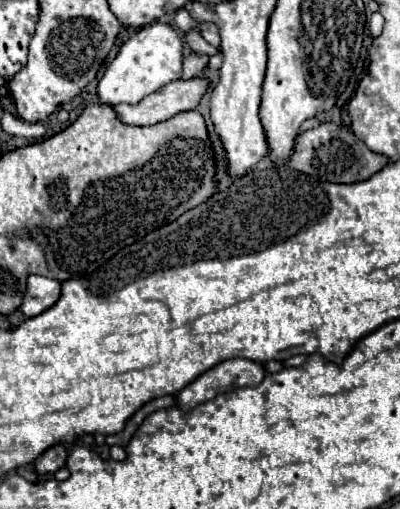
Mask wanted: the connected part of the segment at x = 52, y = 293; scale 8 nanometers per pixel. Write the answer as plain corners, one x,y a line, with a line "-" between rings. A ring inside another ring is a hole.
30,276
28,278
28,294
20,306
26,316
38,316
52,308
62,296
62,284
52,278
44,276

